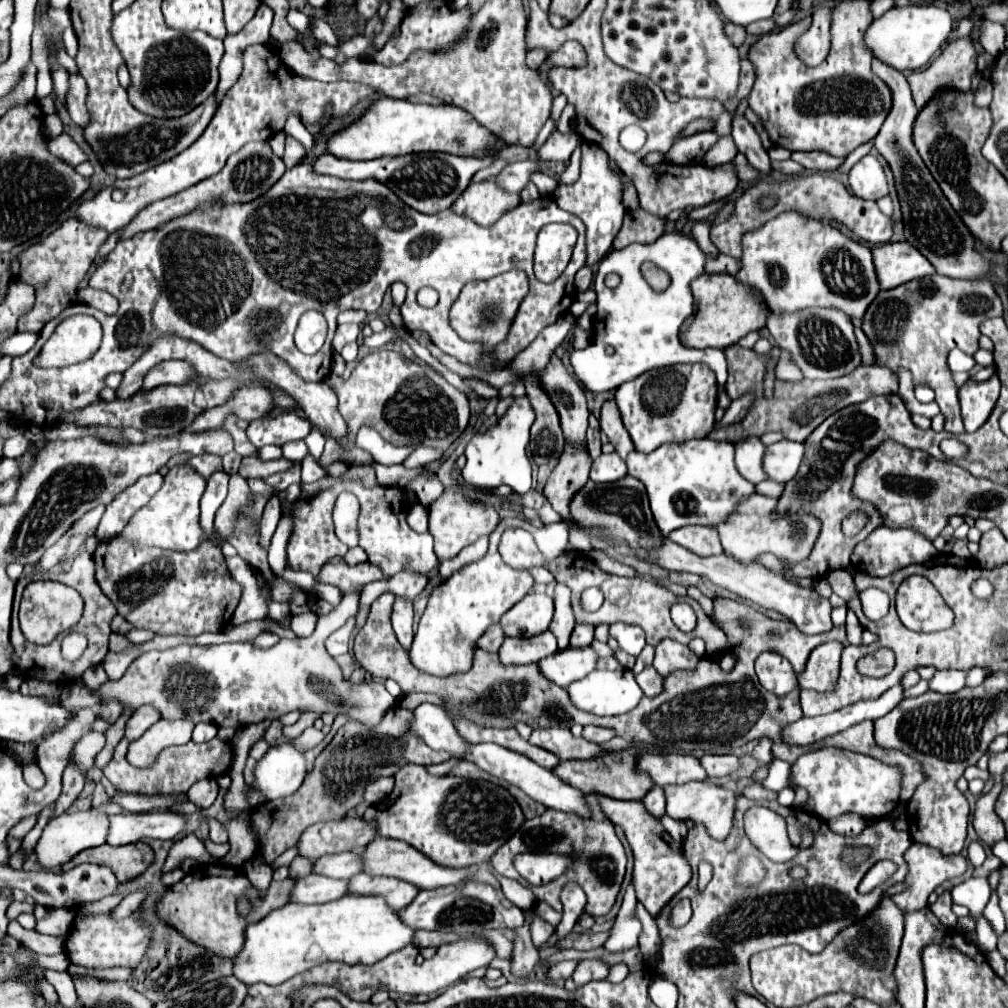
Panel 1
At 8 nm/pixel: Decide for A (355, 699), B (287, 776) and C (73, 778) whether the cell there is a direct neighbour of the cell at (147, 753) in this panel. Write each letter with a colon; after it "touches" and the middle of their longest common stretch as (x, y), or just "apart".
A: touches (180, 718)
B: apart
C: apart

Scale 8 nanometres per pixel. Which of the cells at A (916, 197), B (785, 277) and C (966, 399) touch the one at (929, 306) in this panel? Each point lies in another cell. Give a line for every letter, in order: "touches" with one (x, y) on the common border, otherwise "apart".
A: touches (961, 280)
B: touches (871, 304)
C: touches (960, 410)

